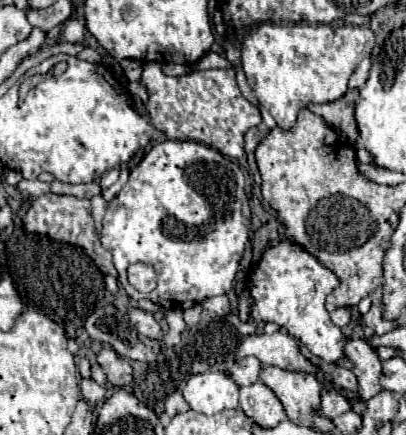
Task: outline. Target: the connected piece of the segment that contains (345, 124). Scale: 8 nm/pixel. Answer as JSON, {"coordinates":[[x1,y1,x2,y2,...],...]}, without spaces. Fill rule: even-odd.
{"coordinates":[[348,92,334,102,308,104,306,108,324,118,326,124,330,124,342,138,354,144,358,136,358,126,354,124,354,104,356,104,356,92]]}

